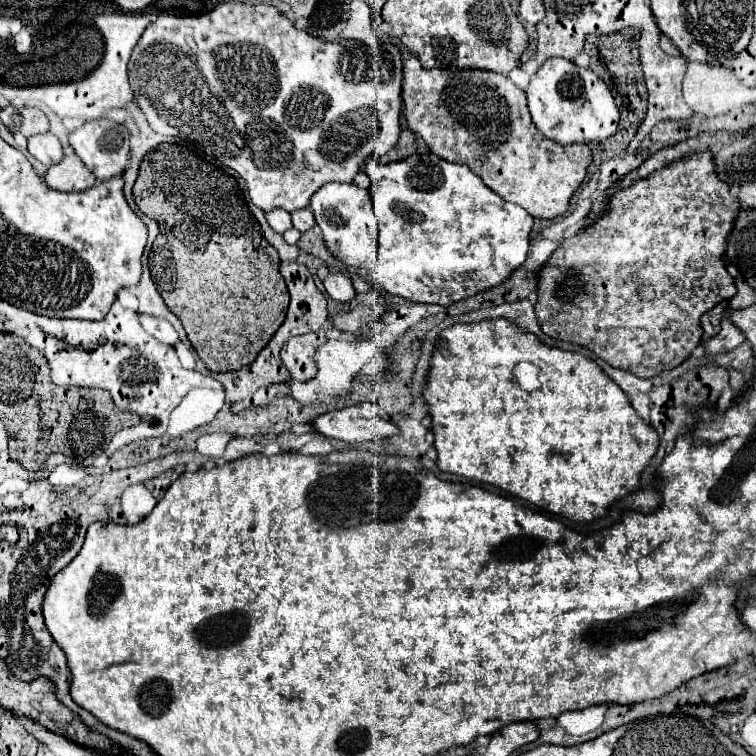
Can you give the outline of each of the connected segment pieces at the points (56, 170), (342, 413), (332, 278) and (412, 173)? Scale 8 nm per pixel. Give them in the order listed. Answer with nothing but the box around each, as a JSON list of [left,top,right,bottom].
[[44,155,98,192],[312,403,396,443],[324,273,356,303],[365,153,532,305]]

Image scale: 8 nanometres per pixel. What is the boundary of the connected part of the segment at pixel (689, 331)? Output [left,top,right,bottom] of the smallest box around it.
[536,153,740,377]

